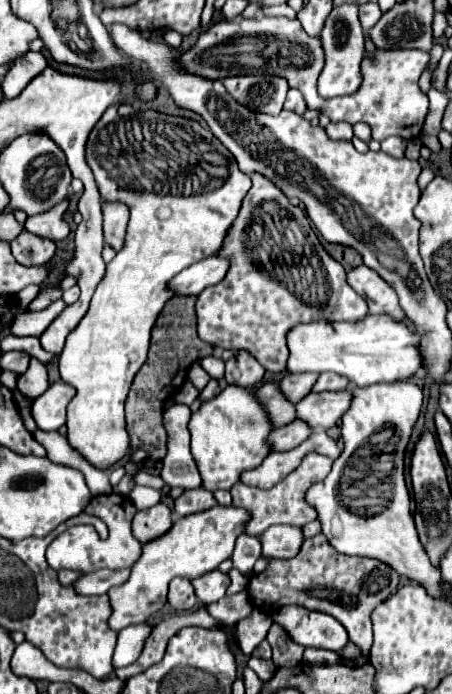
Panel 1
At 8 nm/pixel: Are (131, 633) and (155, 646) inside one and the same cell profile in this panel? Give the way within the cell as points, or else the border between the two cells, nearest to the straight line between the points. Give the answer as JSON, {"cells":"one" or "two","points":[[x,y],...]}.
{"cells":"two","points":[[114,669],[130,666],[139,659],[145,642],[151,635],[154,627]]}

